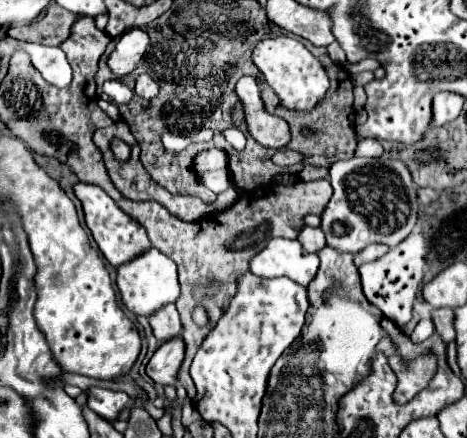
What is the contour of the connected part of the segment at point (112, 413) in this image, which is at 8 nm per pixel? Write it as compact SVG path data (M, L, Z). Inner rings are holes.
M90 387L86 391L88 395L88 407L102 415L106 421L116 421L118 413L126 407L126 403L130 401L130 397L124 391L114 391L114 389L106 389L106 387Z

